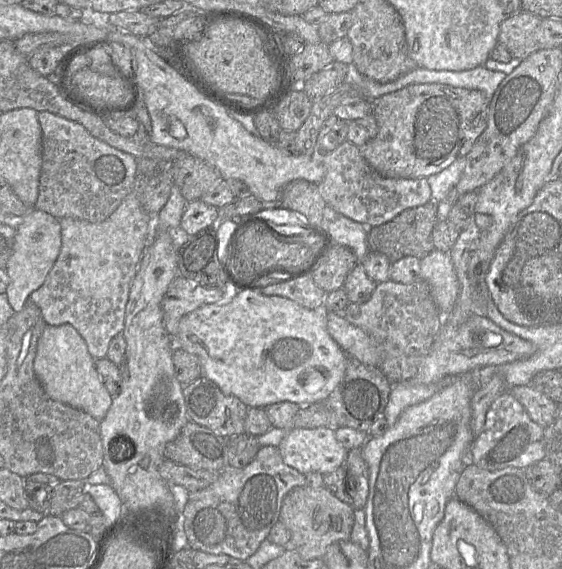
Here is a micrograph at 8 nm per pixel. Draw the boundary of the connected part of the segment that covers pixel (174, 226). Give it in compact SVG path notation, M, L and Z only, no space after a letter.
M173 184L166 204L156 216L153 216L153 229L156 232L168 231L176 250L179 250L190 237L180 228L182 214L188 203L178 187Z

